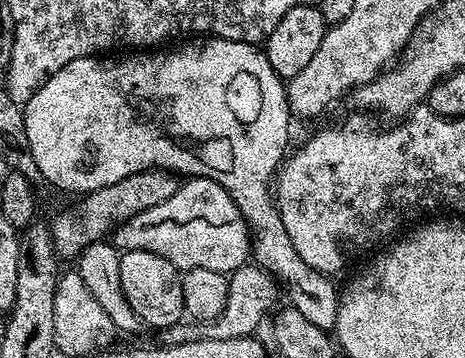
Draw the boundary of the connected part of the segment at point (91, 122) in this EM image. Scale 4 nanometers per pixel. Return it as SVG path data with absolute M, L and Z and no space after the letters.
M208 37L200 42L204 43L188 43L181 51L168 51L165 55L128 53L125 59L79 57L67 63L62 69L58 69L58 73L54 73L47 79L34 93L34 97L30 97L30 101L23 104L22 107L30 152L33 153L34 162L41 171L41 180L44 183L53 183L54 186L61 187L64 191L87 193L102 189L106 185L114 185L114 181L122 181L122 177L130 177L134 173L149 169L180 173L180 170L184 167L185 176L188 177L202 173L203 178L212 179L218 185L225 187L230 193L230 197L238 205L240 216L251 231L250 255L253 262L268 272L283 288L286 287L289 304L298 309L298 313L305 317L306 321L311 321L318 328L327 331L333 330L336 325L337 309L339 307L338 287L335 287L332 283L334 281L331 276L319 274L319 272L316 272L302 261L301 255L292 243L291 237L286 233L285 226L282 225L279 207L272 200L272 178L285 158L290 137L290 121L292 121L285 80L276 74L276 70L270 65L267 54L251 43L242 43L239 39L217 39L215 37Z

